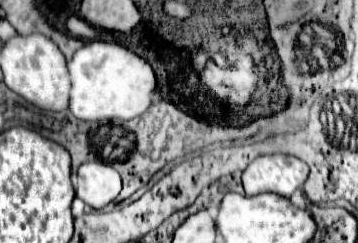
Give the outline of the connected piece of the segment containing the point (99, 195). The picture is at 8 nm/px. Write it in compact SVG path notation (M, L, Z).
M88 161L80 165L76 183L76 197L80 197L92 209L106 207L122 189L118 171L104 161Z

